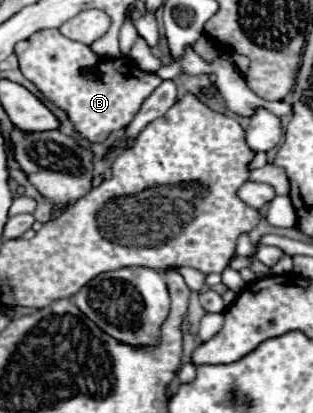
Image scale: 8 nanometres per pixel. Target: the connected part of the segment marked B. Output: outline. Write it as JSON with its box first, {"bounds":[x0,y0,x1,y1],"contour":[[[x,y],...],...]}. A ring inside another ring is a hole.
{"bounds":[16,29,162,143],"contour":[[[44,29],[20,41],[16,55],[22,75],[58,109],[66,111],[74,129],[90,143],[102,143],[110,133],[126,129],[142,101],[162,83],[156,73],[138,69],[132,59],[104,59],[88,45],[64,37],[58,29]]]}

